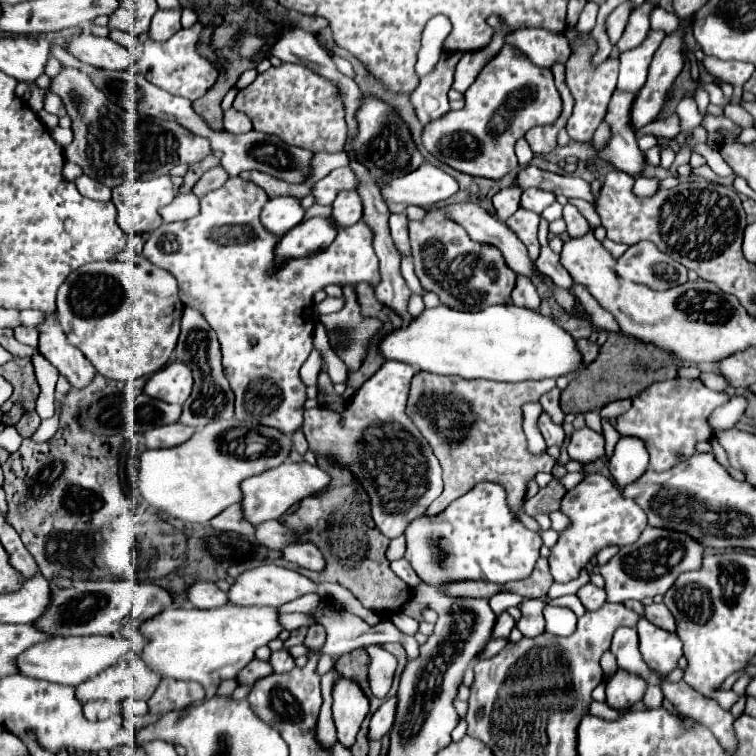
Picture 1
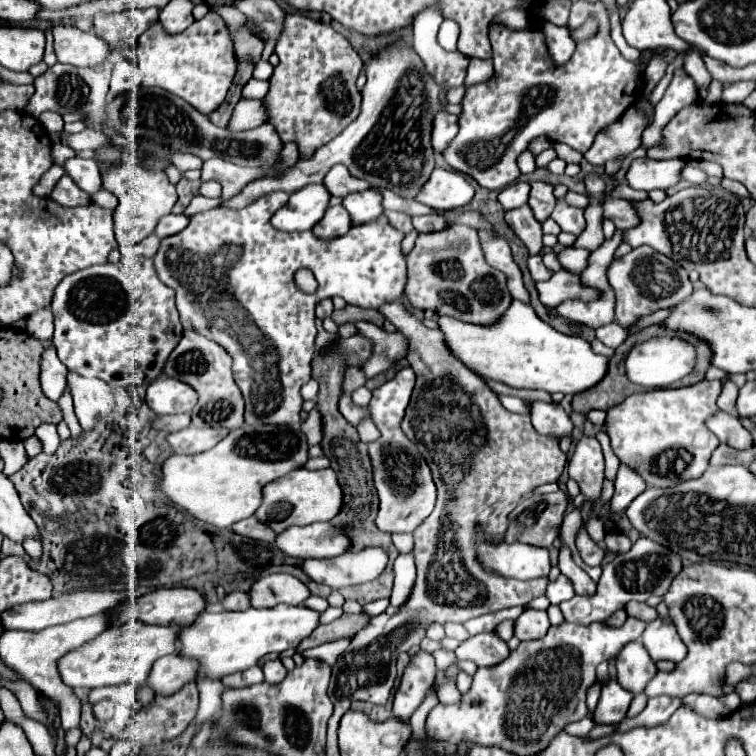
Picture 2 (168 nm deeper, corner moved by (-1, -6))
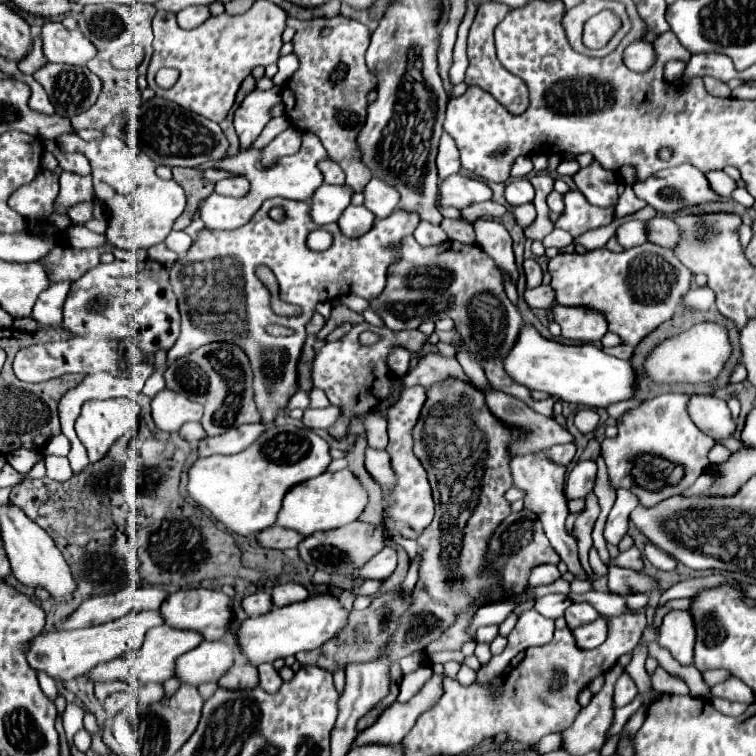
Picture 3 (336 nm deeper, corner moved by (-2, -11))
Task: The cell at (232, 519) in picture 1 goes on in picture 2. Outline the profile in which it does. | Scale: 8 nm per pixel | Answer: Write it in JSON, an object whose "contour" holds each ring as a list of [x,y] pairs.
{"contour":[[[248,517],[248,519],[234,523],[230,527],[230,531],[238,533],[242,537],[248,537],[248,539],[254,539],[254,541],[266,541],[266,543],[274,543],[274,537],[276,537],[276,533],[270,531],[270,527],[260,523],[256,517]]]}

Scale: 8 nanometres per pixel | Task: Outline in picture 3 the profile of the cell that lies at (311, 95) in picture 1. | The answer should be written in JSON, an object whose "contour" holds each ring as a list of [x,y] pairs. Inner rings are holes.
{"contour":[[[333,16],[333,18],[313,18],[307,22],[289,18],[287,26],[297,28],[297,34],[293,38],[295,44],[295,54],[301,60],[299,70],[291,76],[291,80],[287,82],[285,90],[283,90],[283,106],[285,106],[285,114],[291,120],[293,126],[305,130],[305,132],[313,132],[321,138],[327,154],[341,164],[341,168],[345,170],[346,183],[351,186],[354,193],[362,193],[363,188],[367,186],[367,182],[373,178],[371,170],[361,162],[361,150],[357,146],[357,134],[363,126],[363,122],[367,120],[367,94],[373,92],[377,88],[377,78],[367,70],[365,64],[365,50],[369,46],[369,38],[371,38],[371,30],[357,22],[357,20],[349,20],[345,16]],[[329,26],[331,34],[329,36],[321,36],[321,28]]]}

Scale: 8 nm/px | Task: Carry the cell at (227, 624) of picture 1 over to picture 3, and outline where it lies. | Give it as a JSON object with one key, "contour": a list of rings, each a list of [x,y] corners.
{"contour":[[[325,592],[315,594],[303,602],[275,608],[263,616],[247,618],[239,626],[239,650],[245,654],[247,662],[259,666],[261,662],[273,662],[275,658],[287,658],[303,650],[315,650],[335,638],[347,626],[349,610],[337,600],[337,596]]]}

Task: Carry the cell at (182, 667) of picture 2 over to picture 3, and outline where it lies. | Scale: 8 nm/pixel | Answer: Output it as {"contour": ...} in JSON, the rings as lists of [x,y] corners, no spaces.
{"contour":[[[231,638],[203,642],[199,648],[179,656],[177,660],[177,676],[187,682],[199,686],[201,682],[217,682],[237,660],[237,646]]]}

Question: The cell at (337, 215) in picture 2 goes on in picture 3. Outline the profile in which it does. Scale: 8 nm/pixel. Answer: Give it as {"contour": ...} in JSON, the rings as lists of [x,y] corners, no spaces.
{"contour":[[[349,206],[339,218],[341,232],[349,238],[363,236],[363,232],[367,232],[373,224],[375,224],[375,214],[365,206]]]}

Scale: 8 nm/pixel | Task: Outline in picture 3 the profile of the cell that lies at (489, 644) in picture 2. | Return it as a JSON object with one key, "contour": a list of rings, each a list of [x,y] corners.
{"contour":[[[435,674],[423,690],[413,696],[409,702],[393,702],[389,708],[381,712],[381,716],[375,720],[373,726],[359,732],[359,736],[353,740],[351,748],[355,746],[367,746],[367,744],[399,744],[403,736],[413,728],[415,720],[431,708],[431,704],[439,698],[439,680],[443,680],[441,674]]]}

